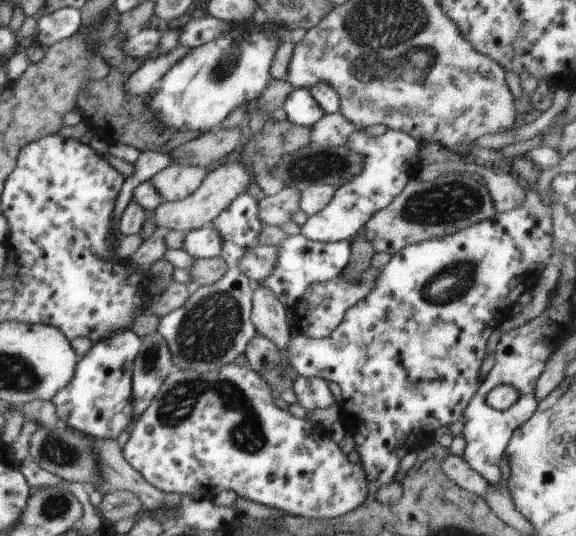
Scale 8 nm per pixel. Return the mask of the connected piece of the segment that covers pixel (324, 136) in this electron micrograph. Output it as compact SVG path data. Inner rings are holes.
M340 112L323 115L311 128L312 142L323 147L345 145L350 135L357 130L356 126Z

